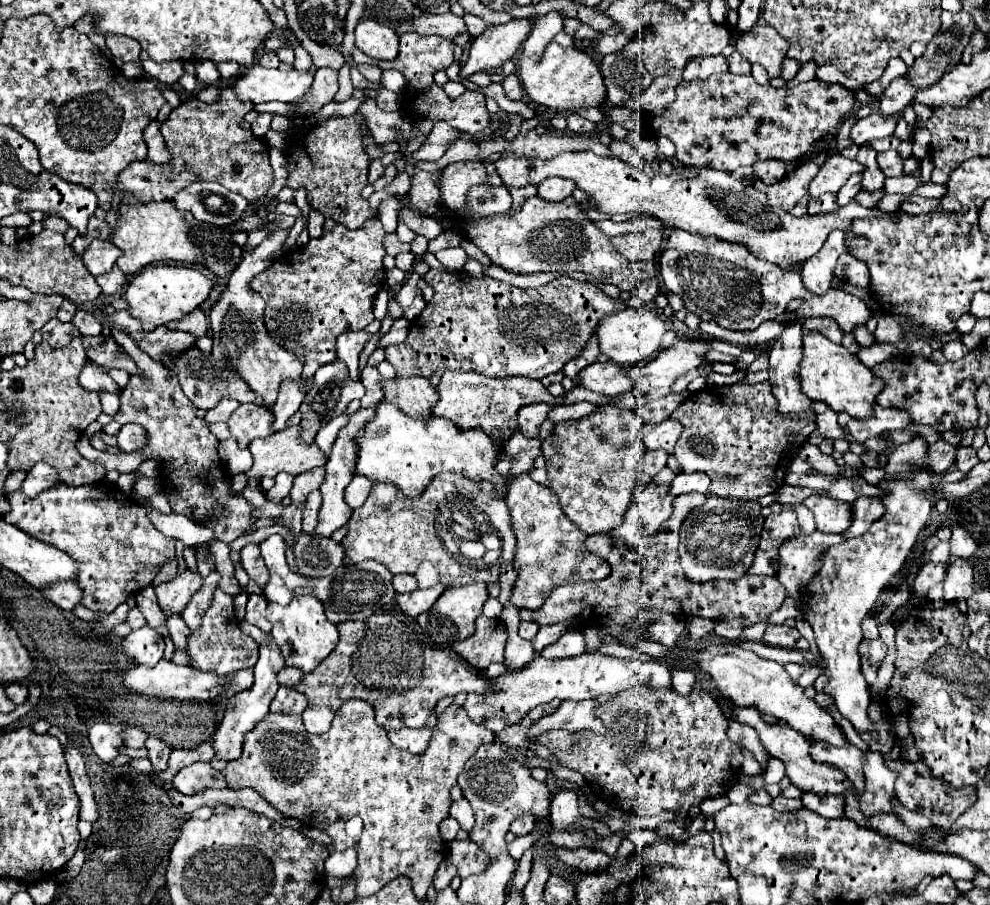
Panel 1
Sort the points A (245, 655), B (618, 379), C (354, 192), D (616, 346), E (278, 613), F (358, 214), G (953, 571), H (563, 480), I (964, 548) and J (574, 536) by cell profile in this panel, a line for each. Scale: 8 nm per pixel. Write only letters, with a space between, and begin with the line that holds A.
A
B
C F
D
E
G
H
I
J

